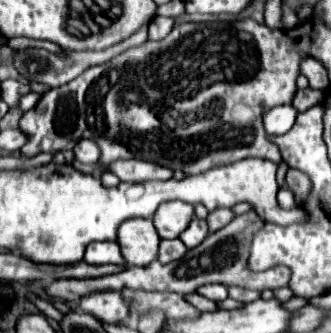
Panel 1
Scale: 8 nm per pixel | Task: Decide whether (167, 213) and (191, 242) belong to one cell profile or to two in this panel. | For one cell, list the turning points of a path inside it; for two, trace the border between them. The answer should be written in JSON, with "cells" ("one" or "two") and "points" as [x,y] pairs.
{"cells":"two","points":[[179,238],[180,234],[184,232],[184,230],[188,227],[188,224],[190,224],[192,218],[195,215]]}

